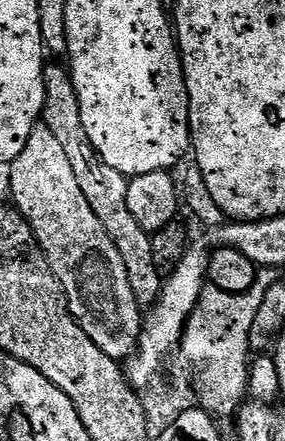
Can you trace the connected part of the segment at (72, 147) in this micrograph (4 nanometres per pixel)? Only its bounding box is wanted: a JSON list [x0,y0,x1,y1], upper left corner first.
[43,60,163,308]

